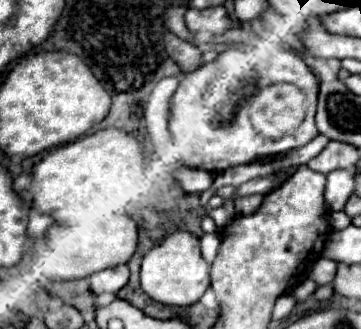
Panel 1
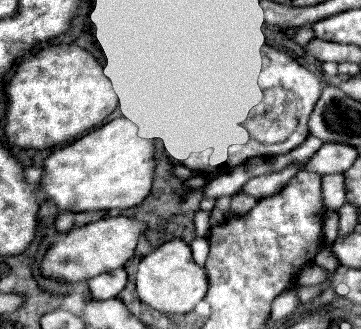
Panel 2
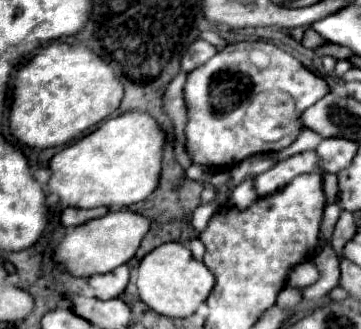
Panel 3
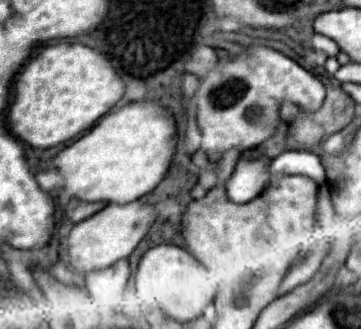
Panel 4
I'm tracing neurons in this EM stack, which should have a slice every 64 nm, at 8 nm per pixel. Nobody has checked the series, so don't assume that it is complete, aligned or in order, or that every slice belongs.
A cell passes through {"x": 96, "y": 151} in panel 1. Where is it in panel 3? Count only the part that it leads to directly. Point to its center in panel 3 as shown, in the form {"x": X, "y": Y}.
{"x": 120, "y": 164}

